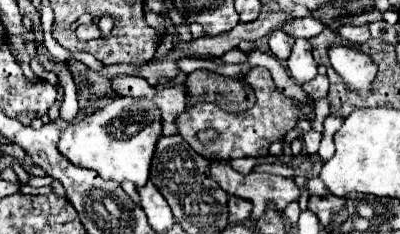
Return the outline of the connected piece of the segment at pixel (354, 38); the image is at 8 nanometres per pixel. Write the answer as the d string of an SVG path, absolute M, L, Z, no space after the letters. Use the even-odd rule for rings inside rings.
M342 26L340 30L336 30L346 42L350 44L356 44L356 46L362 46L368 38L370 38L370 32L366 26Z

